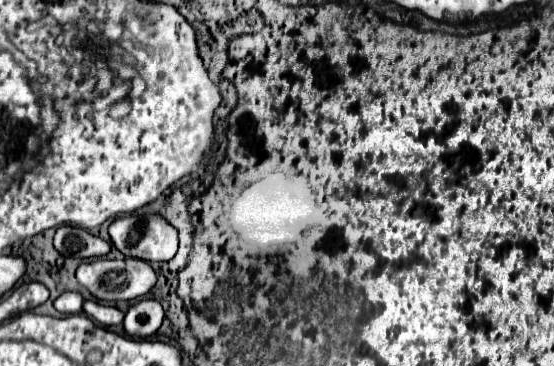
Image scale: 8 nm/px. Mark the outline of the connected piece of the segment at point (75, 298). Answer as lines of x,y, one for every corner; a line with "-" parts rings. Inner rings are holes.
64,292
54,300
54,308
62,314
82,314
84,298
78,292

